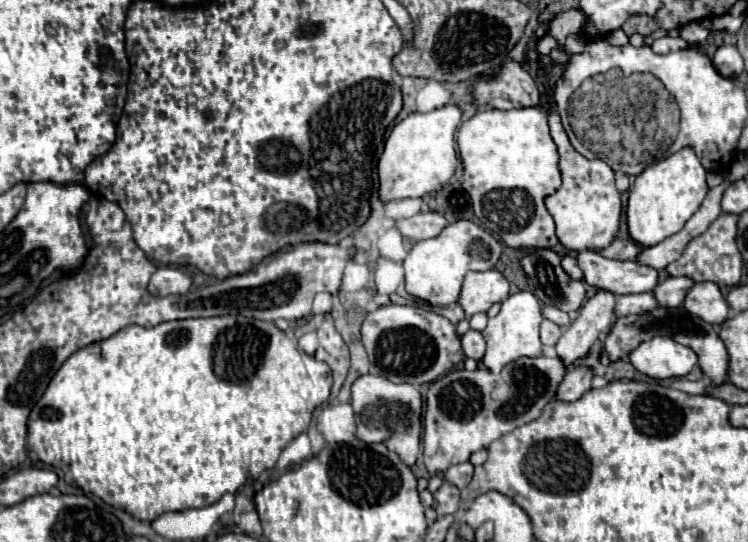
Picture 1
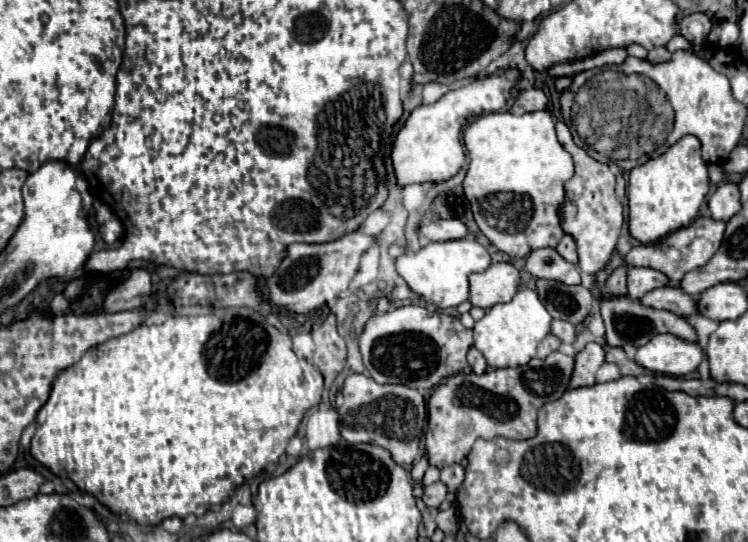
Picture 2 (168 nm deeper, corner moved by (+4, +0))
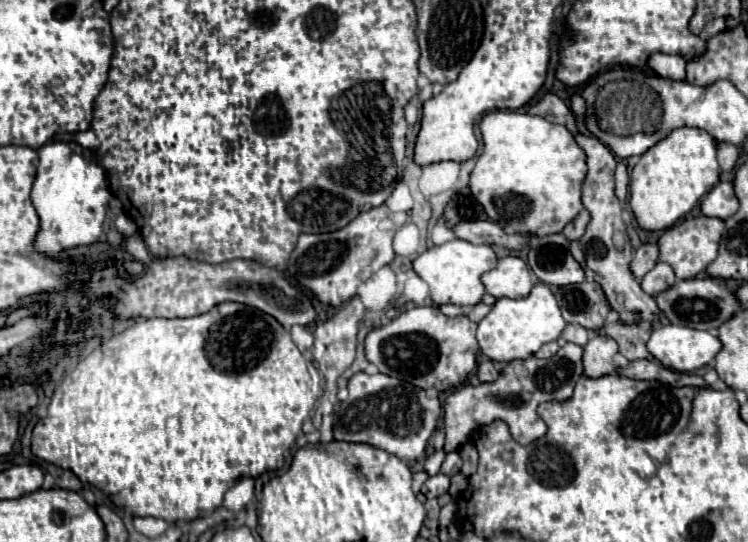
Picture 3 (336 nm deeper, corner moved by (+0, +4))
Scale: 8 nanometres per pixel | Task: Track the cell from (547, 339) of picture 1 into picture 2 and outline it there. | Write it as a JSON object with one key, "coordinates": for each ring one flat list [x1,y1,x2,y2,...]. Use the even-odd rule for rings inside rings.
{"coordinates":[[548,334,548,336,538,344,538,358,546,358,550,352,558,350,558,346,560,346,560,344,562,344,562,342,560,342,560,340,556,340,556,336]]}

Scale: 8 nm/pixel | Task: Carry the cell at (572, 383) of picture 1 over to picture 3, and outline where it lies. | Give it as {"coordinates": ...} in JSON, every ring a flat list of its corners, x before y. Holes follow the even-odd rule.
{"coordinates":[[594,336,584,346,584,374,590,378,610,374,616,368,614,354,618,352,616,340,610,336]]}

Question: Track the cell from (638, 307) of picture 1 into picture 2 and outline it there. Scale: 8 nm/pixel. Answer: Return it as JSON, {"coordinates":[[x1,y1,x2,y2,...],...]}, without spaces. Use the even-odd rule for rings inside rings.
{"coordinates":[[674,286,656,288,656,290,648,292,646,296,642,296,640,302,644,306,662,308,662,310,674,312,674,314,684,316,684,318,688,318,690,314,696,314,696,300,688,294,684,294,680,288,674,288]]}

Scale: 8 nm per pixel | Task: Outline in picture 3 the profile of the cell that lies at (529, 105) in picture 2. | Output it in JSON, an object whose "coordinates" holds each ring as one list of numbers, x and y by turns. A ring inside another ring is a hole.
{"coordinates":[[546,94,540,102,536,102,536,104,530,108,530,114,542,116,542,118,546,118,548,122,554,122,554,124,562,124,562,126,566,126,572,134,578,134,578,130,576,130,576,118,574,118,572,110,566,106,564,100,560,100,560,98,554,96,554,94]]}

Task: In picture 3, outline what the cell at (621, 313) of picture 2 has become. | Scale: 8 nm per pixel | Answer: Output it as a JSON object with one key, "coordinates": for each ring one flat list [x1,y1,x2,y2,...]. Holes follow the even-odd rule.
{"coordinates":[[578,134,576,142,580,144,580,148,588,156,588,176,586,176,584,190,582,190,582,202,588,208,588,212,592,214,592,220,590,220,584,236,574,240,574,242,570,242,570,254,584,268,586,280,596,280,602,286,612,310,616,310,620,314,622,322,626,322,626,324,654,322,654,314,660,312,660,308,656,306,656,300,652,296,642,292,640,282,630,272,632,246,630,246,628,234,626,234,626,224,622,220,620,202,618,202,618,198,614,194,616,158,610,152,610,148,604,146,594,136],[616,234,620,234,622,240,624,240,624,248,622,250,614,246,614,236]]}

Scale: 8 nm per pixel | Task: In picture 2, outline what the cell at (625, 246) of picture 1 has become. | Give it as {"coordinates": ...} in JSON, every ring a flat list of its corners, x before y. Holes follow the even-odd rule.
{"coordinates":[[700,216,690,226,680,228,680,230,668,234,666,238,662,238,662,240,658,240,654,244,634,246,630,252,624,254,624,262,628,266,648,266,648,268,654,268,654,270,666,274,670,284,678,284,686,272,692,272,698,266,708,264,708,260,716,254,716,250,722,244,722,238,724,238,724,226,726,224,722,220]]}

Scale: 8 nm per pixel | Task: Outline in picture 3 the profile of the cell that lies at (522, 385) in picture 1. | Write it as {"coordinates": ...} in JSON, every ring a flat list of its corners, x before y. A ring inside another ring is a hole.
{"coordinates":[[564,342,556,356,548,360,540,358,526,358,526,360,512,360,500,374,496,382,480,384,480,386,462,386,454,390,444,404,444,426,446,426,446,444,444,450,452,452,458,450,466,440,468,434,482,424,490,424,492,420,500,418,510,426,510,432,518,444,530,444,546,434,544,420,536,414,538,404,546,400,566,400,572,396,572,390,582,376,582,348,572,342]]}

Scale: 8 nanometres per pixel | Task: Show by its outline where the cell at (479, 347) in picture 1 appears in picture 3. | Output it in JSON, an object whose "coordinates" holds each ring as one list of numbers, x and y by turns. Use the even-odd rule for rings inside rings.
{"coordinates":[[484,360,478,364,478,378,480,382,492,382,498,378,498,370,494,368,492,360]]}

